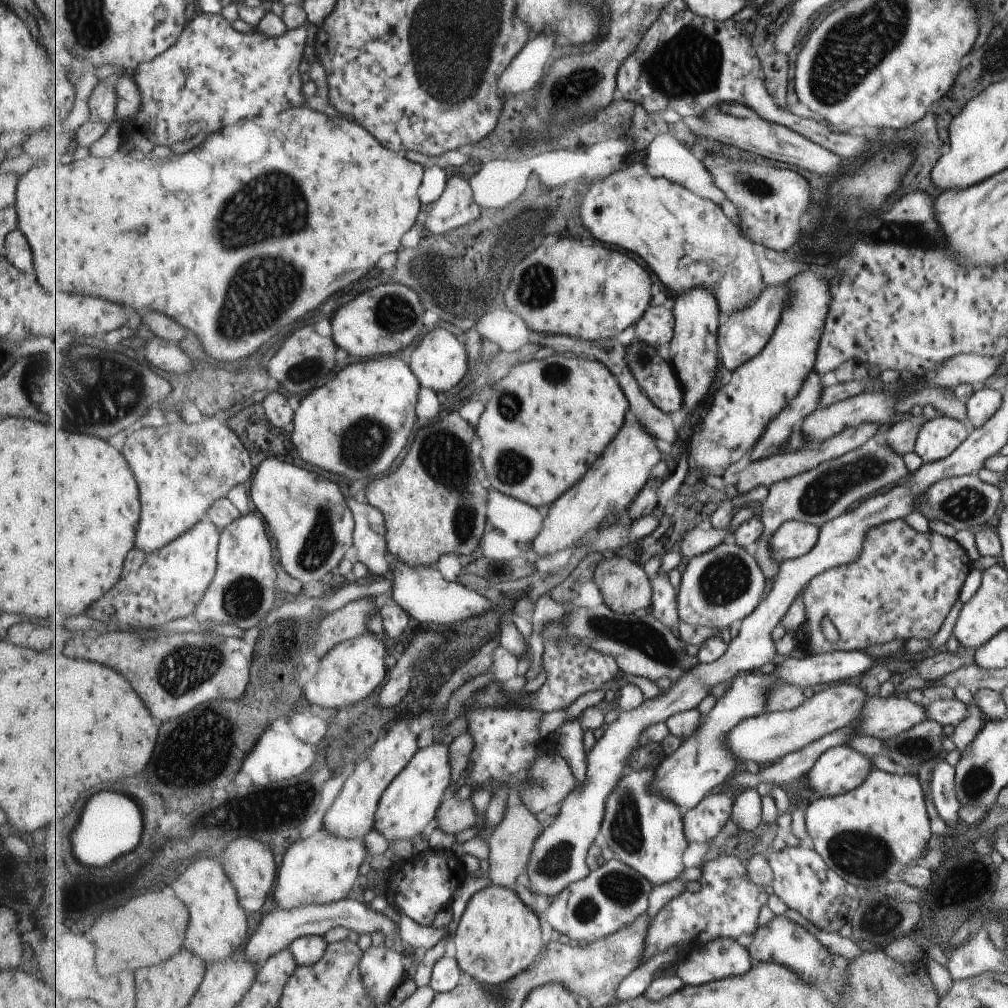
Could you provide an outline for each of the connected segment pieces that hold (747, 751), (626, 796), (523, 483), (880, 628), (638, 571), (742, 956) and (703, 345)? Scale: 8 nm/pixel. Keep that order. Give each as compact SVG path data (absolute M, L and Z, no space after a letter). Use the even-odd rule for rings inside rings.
M830 684L817 694L808 694L806 701L795 710L769 711L758 717L751 717L736 726L727 736L728 749L738 758L743 769L746 762L755 762L760 768L780 761L788 754L811 745L837 729L853 723L862 711L866 694L853 684Z
M661 762L654 767L625 772L623 781L608 798L600 830L602 840L614 850L617 858L646 876L654 886L683 875L683 854L690 844L680 806L655 791L659 766Z
M563 354L535 360L513 368L511 374L496 387L493 398L487 398L487 410L477 429L483 440L483 462L489 470L491 484L535 508L549 506L571 490L589 468L601 458L605 448L615 440L625 424L630 400L619 379L605 363L583 358L569 358Z
M895 519L886 523L881 523L876 527L870 528L865 534L865 538L862 544L862 551L859 558L854 563L846 565L839 565L821 572L821 574L815 575L813 580L806 586L806 589L802 592L802 602L805 610L806 632L808 635L804 641L798 640L798 644L802 646L813 655L821 653L831 653L833 651L852 651L853 649L863 649L867 646L875 646L875 644L883 644L883 642L889 642L893 639L903 640L903 642L909 639L929 639L937 634L941 622L949 612L953 603L958 599L959 591L965 580L965 576L971 570L971 560L967 556L967 553L955 542L953 539L948 539L939 536L937 533L927 530L925 533L920 533L909 528L909 525L903 519ZM827 618L831 622L831 626L837 630L838 638L834 644L829 643L821 633L821 620Z
M613 556L594 567L593 580L599 585L605 602L617 614L635 614L652 606L654 586L642 566L627 558Z
M717 939L709 945L695 947L685 955L678 964L676 974L685 985L699 986L729 977L741 977L753 969L753 959L747 947L741 946L733 939Z
M705 288L691 290L689 294L683 294L677 298L677 302L671 302L670 306L675 314L675 334L670 342L669 362L673 364L678 379L683 384L685 394L685 412L691 412L697 408L709 394L715 376L717 376L717 364L719 364L719 352L717 352L717 330L719 330L719 308L717 300L711 292Z

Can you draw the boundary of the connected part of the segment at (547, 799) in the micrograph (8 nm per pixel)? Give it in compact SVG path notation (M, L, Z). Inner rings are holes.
M553 751L533 763L527 786L525 791L519 791L525 806L535 814L550 812L574 791L576 778L567 760Z

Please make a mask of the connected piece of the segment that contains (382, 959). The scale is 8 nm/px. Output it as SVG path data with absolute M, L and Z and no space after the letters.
M384 945L370 946L364 951L360 971L376 1005L381 1006L395 998L397 990L408 978L408 960Z

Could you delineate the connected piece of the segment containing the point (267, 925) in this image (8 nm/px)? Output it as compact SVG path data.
M346 897L328 905L307 905L290 911L273 910L263 917L255 933L243 947L243 952L244 956L254 961L256 967L260 969L276 953L289 949L295 939L307 935L326 935L335 926L343 926L360 934L380 932L387 938L393 938L399 932L399 925L387 914L373 910L367 903Z

